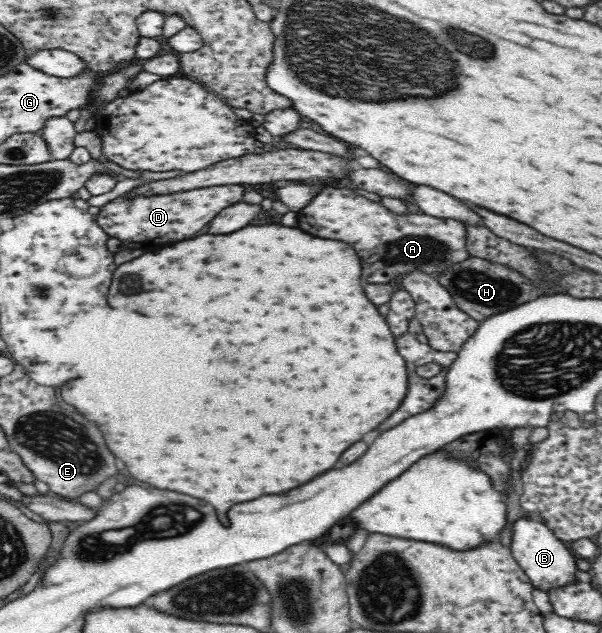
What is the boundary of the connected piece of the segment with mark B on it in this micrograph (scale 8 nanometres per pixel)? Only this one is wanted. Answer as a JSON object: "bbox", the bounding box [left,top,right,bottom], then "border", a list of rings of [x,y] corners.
{"bbox":[511,517,576,593],"border":[[[522,517],[512,527],[511,552],[516,563],[525,571],[533,587],[548,593],[552,589],[566,587],[566,584],[576,583],[576,560],[564,542],[558,539],[551,529],[541,521]]]}

